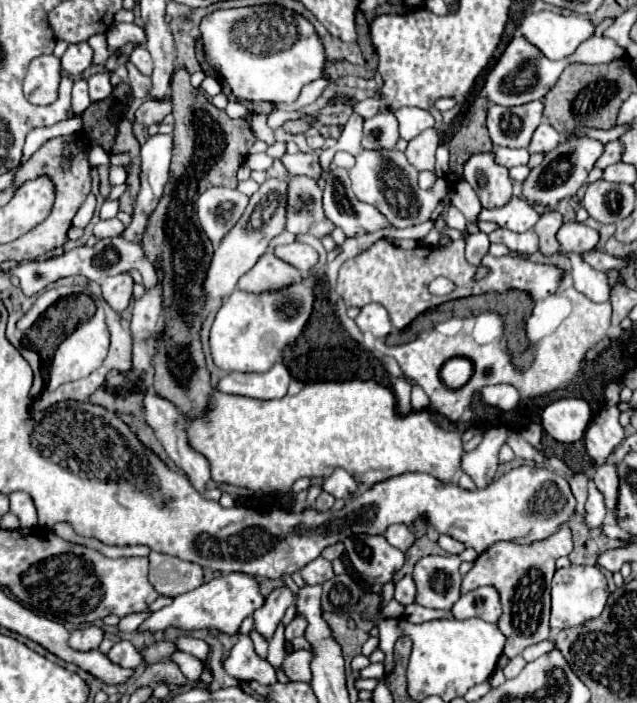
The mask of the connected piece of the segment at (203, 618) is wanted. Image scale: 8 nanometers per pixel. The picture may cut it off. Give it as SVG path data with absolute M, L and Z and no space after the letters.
M229 572L221 574L209 582L203 582L191 592L177 596L169 606L153 612L139 630L167 630L171 626L183 630L199 630L199 628L217 628L227 634L239 632L239 626L245 616L253 614L263 604L263 594L259 590L257 578L243 574L243 572Z

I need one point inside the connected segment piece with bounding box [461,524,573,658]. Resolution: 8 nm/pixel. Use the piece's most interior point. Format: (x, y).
(522, 574)

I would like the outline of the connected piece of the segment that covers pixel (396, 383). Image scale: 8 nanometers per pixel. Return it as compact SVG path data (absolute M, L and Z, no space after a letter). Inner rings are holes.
M405 378L393 380L393 392L397 396L397 412L401 416L413 412L413 406L411 406L411 384L407 384Z

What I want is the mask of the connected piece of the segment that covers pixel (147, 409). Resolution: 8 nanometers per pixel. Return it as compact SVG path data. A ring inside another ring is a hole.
M147 390L147 392L145 392L145 402L143 402L143 418L145 418L145 422L153 428L157 440L163 444L165 452L167 452L169 458L175 462L175 466L181 468L181 470L187 474L187 478L189 478L189 482L193 484L193 488L195 488L197 492L205 492L205 484L207 484L207 480L211 478L211 476L209 476L209 462L207 462L201 454L197 454L193 448L189 448L187 436L185 436L185 428L181 428L181 424L177 424L177 420L181 420L177 406L175 406L173 402L165 400L163 396L159 396L157 392Z

